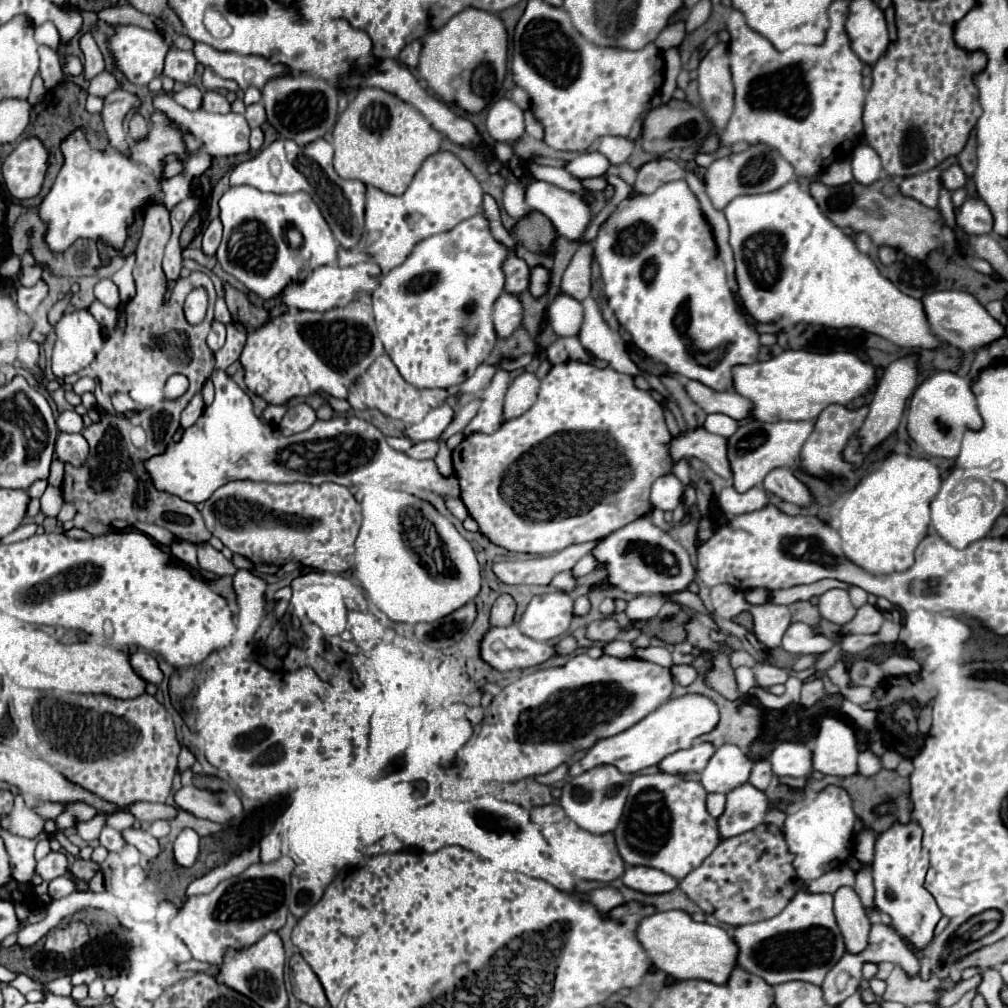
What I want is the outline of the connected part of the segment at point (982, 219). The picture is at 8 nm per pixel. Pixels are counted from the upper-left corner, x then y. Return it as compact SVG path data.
M978 197L966 199L964 205L956 209L956 223L962 231L970 235L990 235L994 229L994 217L990 213L990 207Z

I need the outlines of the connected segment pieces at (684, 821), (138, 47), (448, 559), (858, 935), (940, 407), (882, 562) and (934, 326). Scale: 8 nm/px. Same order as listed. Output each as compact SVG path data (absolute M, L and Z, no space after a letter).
M662 771L632 777L626 809L614 837L628 867L654 867L678 881L700 867L720 843L718 821L708 815L704 787L698 781Z
M120 25L110 37L110 49L118 69L134 85L148 85L164 71L164 59L170 51L166 39L136 25Z
M372 489L362 499L362 529L356 539L356 579L368 599L394 623L432 623L472 601L482 587L480 563L472 545L430 503L388 489Z
M840 887L834 893L834 915L844 935L846 951L852 955L862 953L868 945L868 933L872 925L864 915L864 907L852 887Z
M940 371L928 377L914 393L908 411L908 433L928 455L954 459L960 451L960 441L966 429L980 429L982 419L976 409L976 397L968 377L958 377L952 371Z
M892 453L882 461L882 467L866 475L854 491L846 495L846 499L837 501L837 513L832 522L832 527L841 537L844 555L872 575L890 575L898 571L908 571L914 565L914 551L920 541L927 535L938 535L932 527L932 509L930 523L930 503L940 491L940 473L934 463L928 459L918 459L914 455Z
M934 291L926 293L922 297L922 305L930 323L930 329L934 331L936 337L942 341L962 349L962 351L972 351L984 345L990 345L992 341L1004 337L1004 327L988 315L988 311L970 295L964 291Z

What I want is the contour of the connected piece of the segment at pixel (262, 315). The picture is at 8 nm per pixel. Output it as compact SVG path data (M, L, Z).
M224 283L224 299L226 299L226 305L228 305L234 321L240 321L246 329L260 327L262 323L266 323L268 311L254 307L250 303L250 299L242 291L234 289L230 283Z

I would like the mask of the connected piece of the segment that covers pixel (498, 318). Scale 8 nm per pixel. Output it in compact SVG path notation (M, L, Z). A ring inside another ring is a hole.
M502 293L494 305L494 329L498 333L498 337L506 339L510 337L522 323L522 303L516 295L510 293Z

